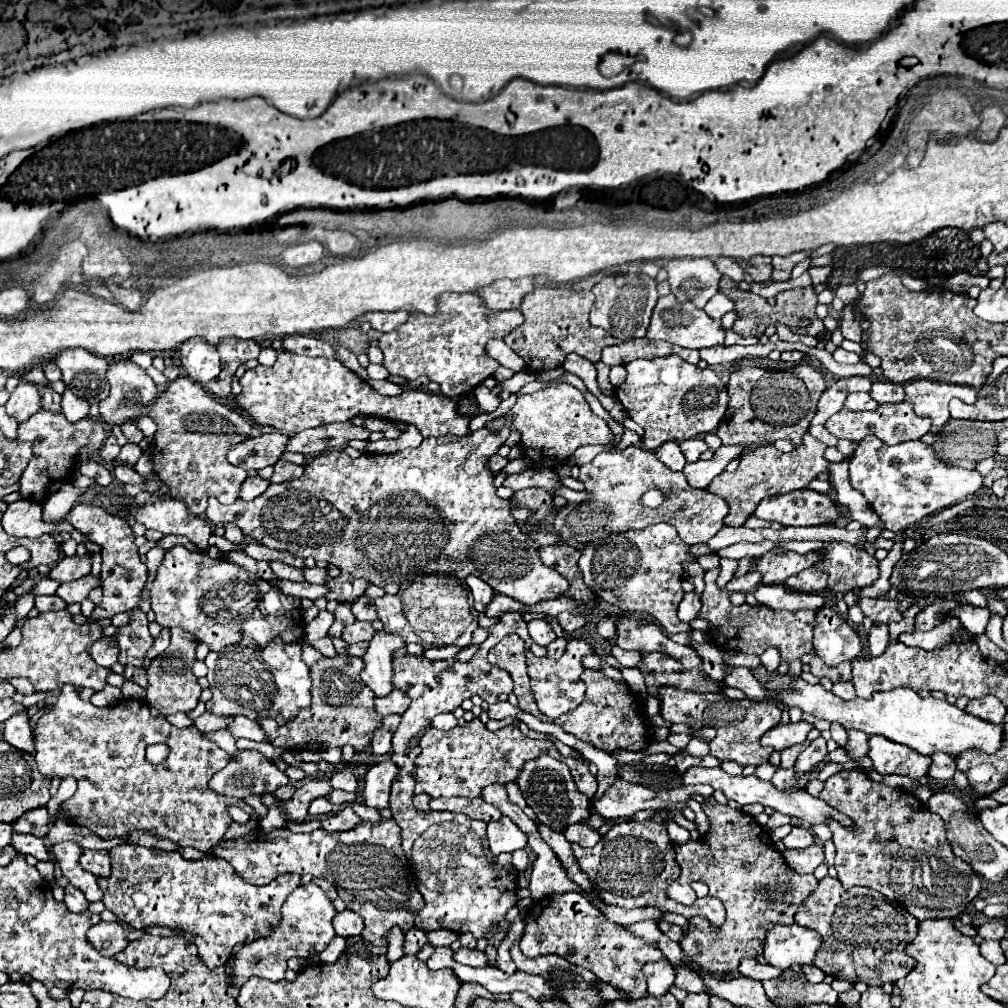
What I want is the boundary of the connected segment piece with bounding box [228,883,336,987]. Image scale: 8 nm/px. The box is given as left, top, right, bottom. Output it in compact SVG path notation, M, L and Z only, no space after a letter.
M300 885L290 893L290 897L282 905L282 919L278 929L274 929L272 935L260 937L258 941L252 941L248 945L242 945L236 955L230 959L228 975L234 979L238 987L242 987L248 977L264 977L270 981L284 979L286 961L290 957L312 957L328 947L328 943L336 937L332 927L332 917L336 915L332 901L326 897L326 893L314 885Z

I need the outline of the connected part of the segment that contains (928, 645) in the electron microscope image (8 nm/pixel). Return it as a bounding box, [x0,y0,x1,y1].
[900,617,966,651]

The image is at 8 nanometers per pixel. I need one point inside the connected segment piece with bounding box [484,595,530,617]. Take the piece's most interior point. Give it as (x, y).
(499, 603)

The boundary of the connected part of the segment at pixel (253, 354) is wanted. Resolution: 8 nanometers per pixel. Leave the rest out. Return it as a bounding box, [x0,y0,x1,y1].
[178,337,260,399]

